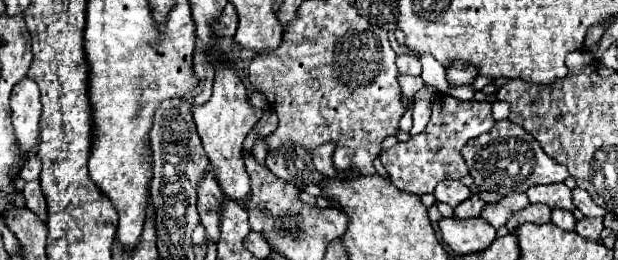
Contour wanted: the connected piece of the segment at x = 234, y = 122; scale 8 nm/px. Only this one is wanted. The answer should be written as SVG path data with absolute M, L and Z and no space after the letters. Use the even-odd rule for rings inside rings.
M207 56L215 64L215 84L213 84L213 94L207 104L203 106L193 106L193 120L199 130L199 138L203 142L203 148L211 160L211 170L213 176L217 178L223 194L227 198L233 198L233 202L241 202L245 206L245 198L249 198L249 176L243 166L243 140L251 132L251 128L259 122L263 110L253 108L247 98L247 90L243 82L239 80L235 68L227 66L221 62L217 56Z

